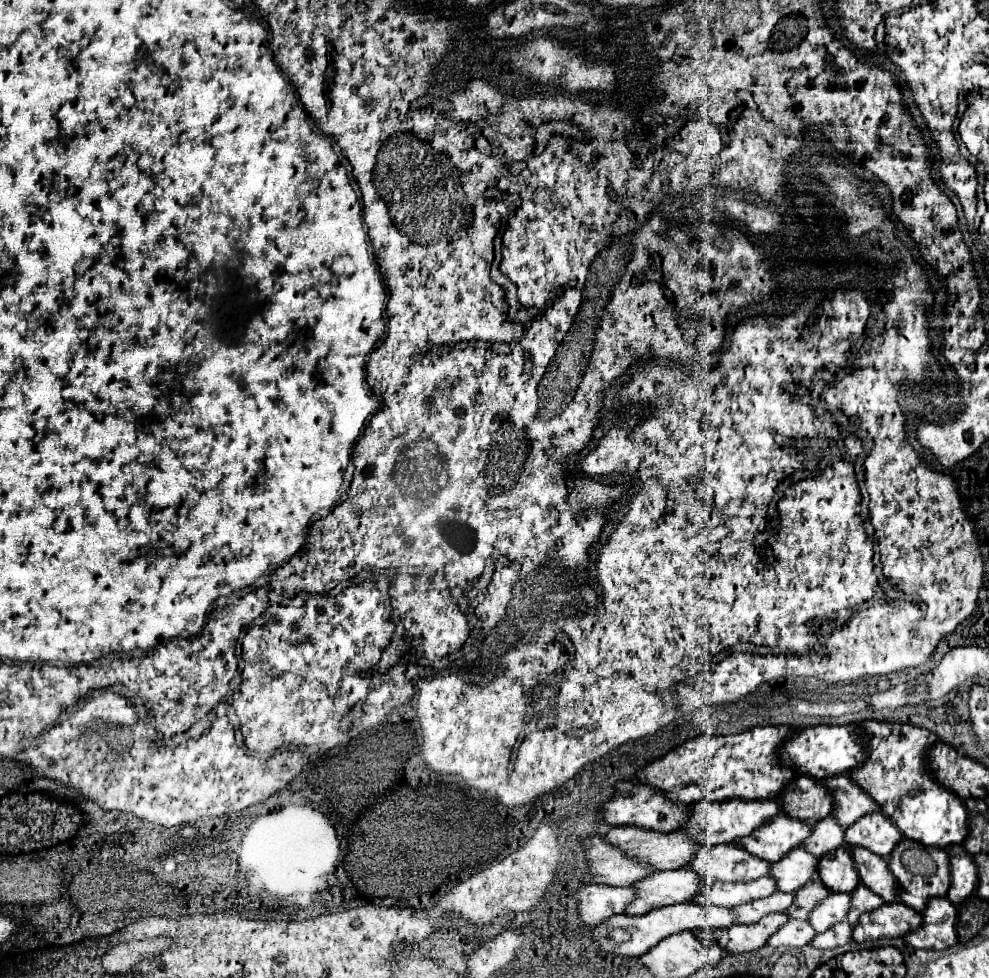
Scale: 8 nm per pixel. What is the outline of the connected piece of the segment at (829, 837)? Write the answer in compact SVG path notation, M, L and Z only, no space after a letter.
M832 816L814 822L812 824L812 836L808 836L808 840L804 840L802 848L808 848L808 852L812 852L814 856L824 856L836 848L840 848L844 844L844 828L840 828L836 824L836 820Z

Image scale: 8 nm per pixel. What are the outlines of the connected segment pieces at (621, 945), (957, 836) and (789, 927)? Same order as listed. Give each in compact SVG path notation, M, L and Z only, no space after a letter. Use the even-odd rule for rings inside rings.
M682 902L682 904L652 910L642 916L632 916L632 918L624 916L624 914L610 916L608 920L604 920L596 928L592 928L592 938L596 940L596 944L602 952L608 952L614 956L642 956L644 952L648 952L652 946L656 946L660 940L664 940L670 934L684 932L684 930L700 930L700 928L726 928L726 926L732 926L734 922L736 922L736 918L734 918L732 910L728 910L728 908ZM620 936L624 936L626 940L620 942L618 940Z
M866 720L858 724L860 740L868 748L868 760L848 772L848 776L880 806L880 810L900 828L900 832L928 848L946 848L960 844L968 834L968 814L960 798L944 790L926 766L926 750L936 742L936 736L924 728L896 722ZM870 730L874 738L868 738Z
M788 920L780 932L774 932L768 938L768 946L786 946L786 948L802 948L810 944L810 940L816 936L816 930L806 920Z

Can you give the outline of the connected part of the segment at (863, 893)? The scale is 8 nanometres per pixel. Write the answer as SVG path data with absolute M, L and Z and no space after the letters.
M858 884L852 892L852 910L848 910L848 922L854 926L860 918L860 914L864 912L872 912L874 908L880 908L884 904L884 900L880 900L880 896L876 896L872 890L868 890L864 884Z

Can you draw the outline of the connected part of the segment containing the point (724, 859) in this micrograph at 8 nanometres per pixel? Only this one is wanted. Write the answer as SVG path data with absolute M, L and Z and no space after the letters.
M718 844L718 846L700 846L696 856L692 856L692 864L688 864L694 868L694 872L704 880L705 884L713 884L714 882L750 882L756 880L760 876L768 876L768 868L770 864L766 860L760 860L756 856L750 856L744 848L736 848L736 844Z

